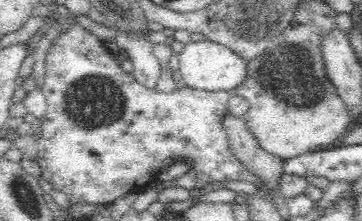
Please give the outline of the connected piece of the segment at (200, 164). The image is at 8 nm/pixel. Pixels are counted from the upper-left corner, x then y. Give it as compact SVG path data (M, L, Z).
M79 22L71 25L67 31L59 32L57 37L51 41L51 46L47 49L45 55L45 75L43 75L43 85L41 87L47 106L41 119L42 136L36 142L38 147L37 161L42 170L42 177L51 183L52 189L55 189L55 191L63 191L67 195L70 205L107 205L119 197L124 197L127 193L135 192L137 189L141 189L155 181L155 173L159 169L160 163L171 155L192 155L196 159L194 170L196 172L197 188L203 188L214 181L248 180L254 184L257 182L255 176L251 176L251 173L247 172L245 166L233 155L229 143L226 125L224 124L224 121L231 116L228 108L228 101L230 100L228 92L203 91L187 85L176 88L169 93L159 92L156 87L149 89L139 84L132 74L125 73L118 62L113 59L113 55L109 54L109 50L103 46L103 41L81 26Z

